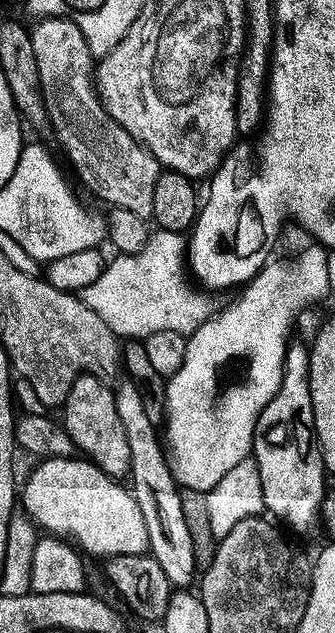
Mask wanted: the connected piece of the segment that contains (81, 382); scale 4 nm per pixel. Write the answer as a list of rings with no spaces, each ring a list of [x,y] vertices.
[[[86,373],[76,377],[67,394],[67,400],[62,405],[61,414],[62,427],[86,458],[98,465],[107,475],[130,476],[129,441],[125,438],[121,417],[117,417],[114,390],[104,380]]]

